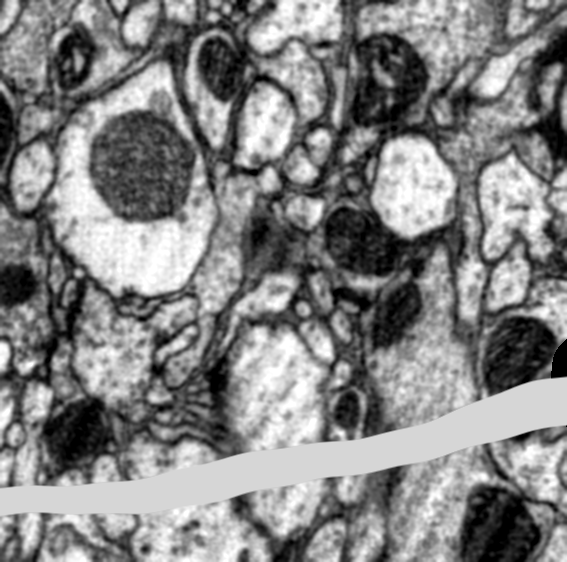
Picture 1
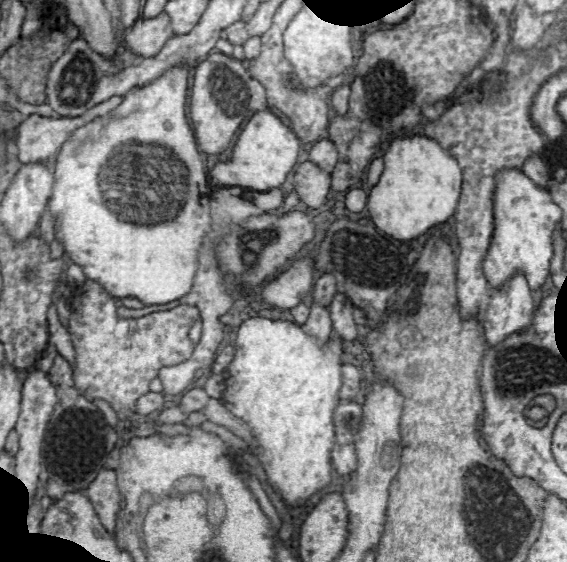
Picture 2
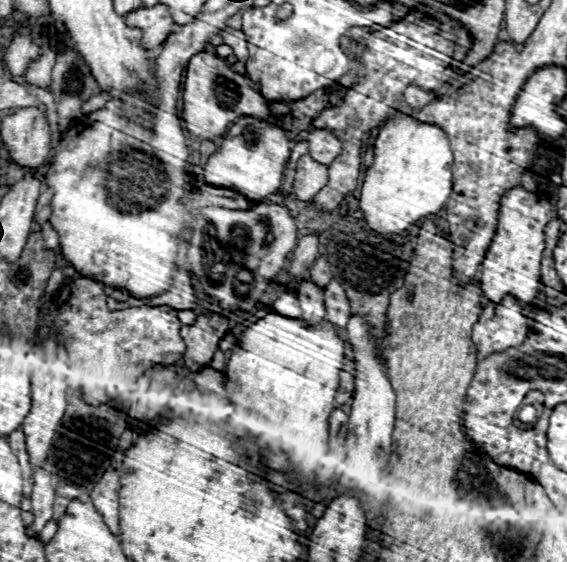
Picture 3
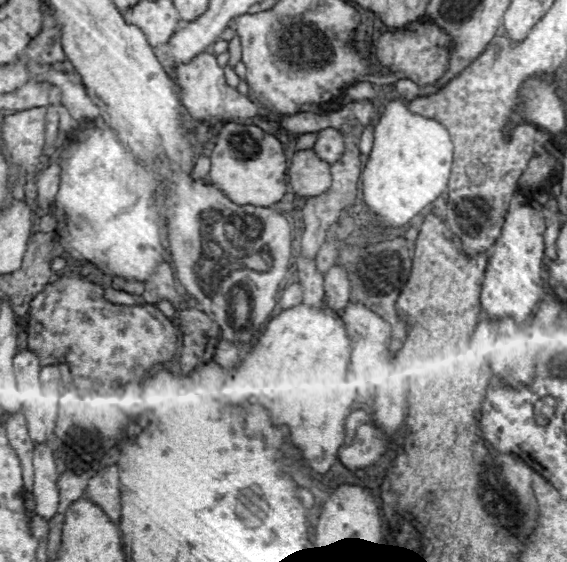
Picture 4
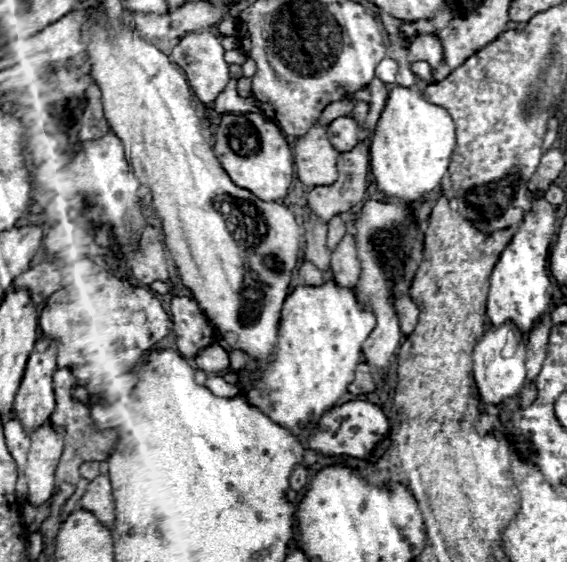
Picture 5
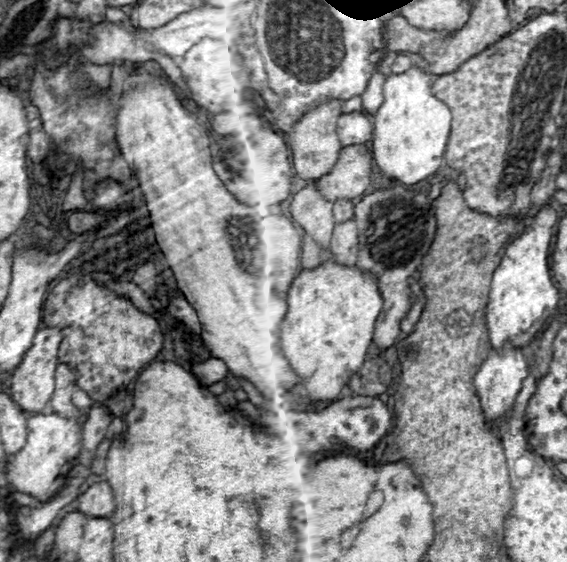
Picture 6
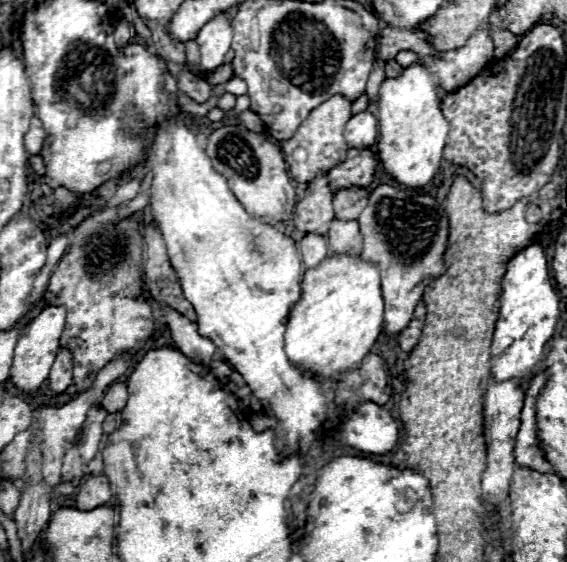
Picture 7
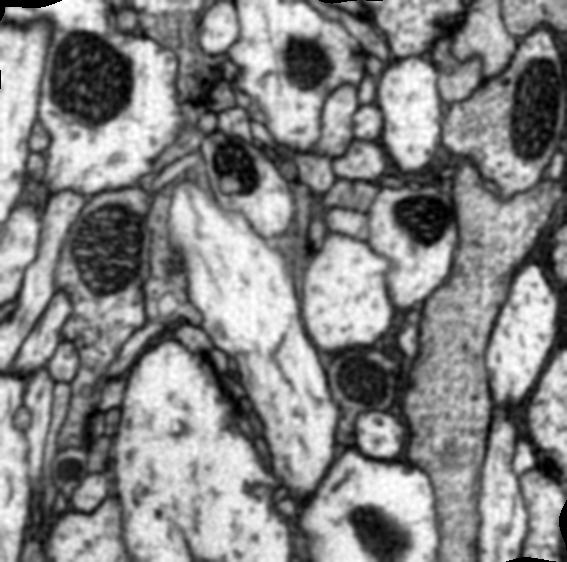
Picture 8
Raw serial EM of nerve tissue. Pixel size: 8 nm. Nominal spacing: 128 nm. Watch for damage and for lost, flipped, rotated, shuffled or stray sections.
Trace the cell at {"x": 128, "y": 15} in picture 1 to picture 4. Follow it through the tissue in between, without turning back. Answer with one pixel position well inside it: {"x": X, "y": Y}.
{"x": 158, "y": 20}

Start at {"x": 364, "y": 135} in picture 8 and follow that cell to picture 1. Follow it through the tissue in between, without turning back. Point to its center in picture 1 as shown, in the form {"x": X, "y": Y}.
{"x": 321, "y": 143}

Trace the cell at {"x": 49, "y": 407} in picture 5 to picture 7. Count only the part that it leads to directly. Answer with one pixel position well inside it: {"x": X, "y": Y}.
{"x": 35, "y": 352}

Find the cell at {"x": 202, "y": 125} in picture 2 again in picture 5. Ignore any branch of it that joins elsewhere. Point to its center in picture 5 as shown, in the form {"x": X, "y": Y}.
{"x": 201, "y": 57}

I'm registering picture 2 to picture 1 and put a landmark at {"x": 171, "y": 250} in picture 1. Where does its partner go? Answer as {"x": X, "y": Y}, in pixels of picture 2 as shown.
{"x": 173, "y": 260}

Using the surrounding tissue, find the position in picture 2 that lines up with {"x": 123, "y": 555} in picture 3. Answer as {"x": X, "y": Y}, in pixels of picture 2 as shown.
{"x": 115, "y": 553}

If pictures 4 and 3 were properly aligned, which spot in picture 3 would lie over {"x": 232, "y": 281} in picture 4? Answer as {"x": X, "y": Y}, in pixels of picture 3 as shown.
{"x": 233, "y": 278}

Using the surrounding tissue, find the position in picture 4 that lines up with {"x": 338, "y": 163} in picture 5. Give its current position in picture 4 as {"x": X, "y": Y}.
{"x": 332, "y": 172}

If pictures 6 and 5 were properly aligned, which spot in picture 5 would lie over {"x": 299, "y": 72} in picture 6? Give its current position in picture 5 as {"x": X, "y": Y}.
{"x": 298, "y": 74}

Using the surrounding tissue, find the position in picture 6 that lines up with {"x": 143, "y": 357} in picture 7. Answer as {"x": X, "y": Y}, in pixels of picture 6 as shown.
{"x": 145, "y": 367}

